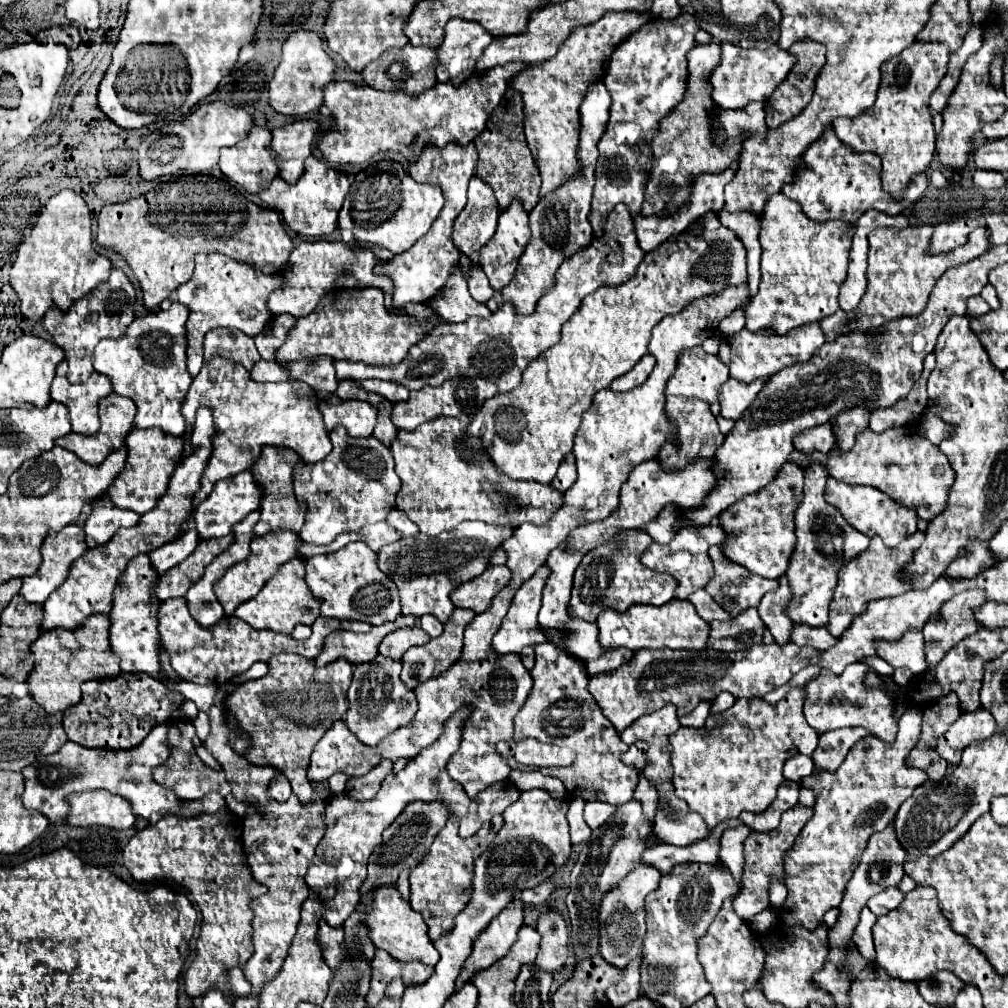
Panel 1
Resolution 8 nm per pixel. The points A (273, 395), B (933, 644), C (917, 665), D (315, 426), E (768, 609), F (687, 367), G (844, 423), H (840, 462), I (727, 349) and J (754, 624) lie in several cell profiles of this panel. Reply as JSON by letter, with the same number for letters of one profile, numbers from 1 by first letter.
{"A":1,"B":2,"C":3,"D":1,"E":4,"F":5,"G":6,"H":7,"I":8,"J":9}

